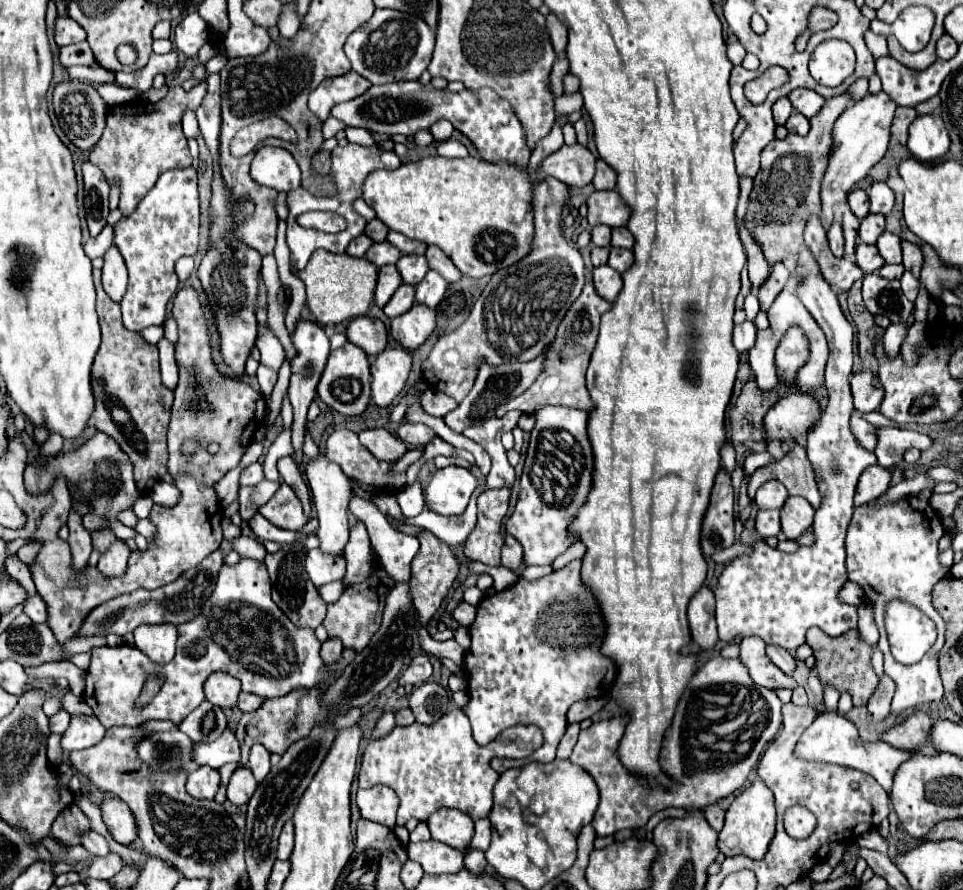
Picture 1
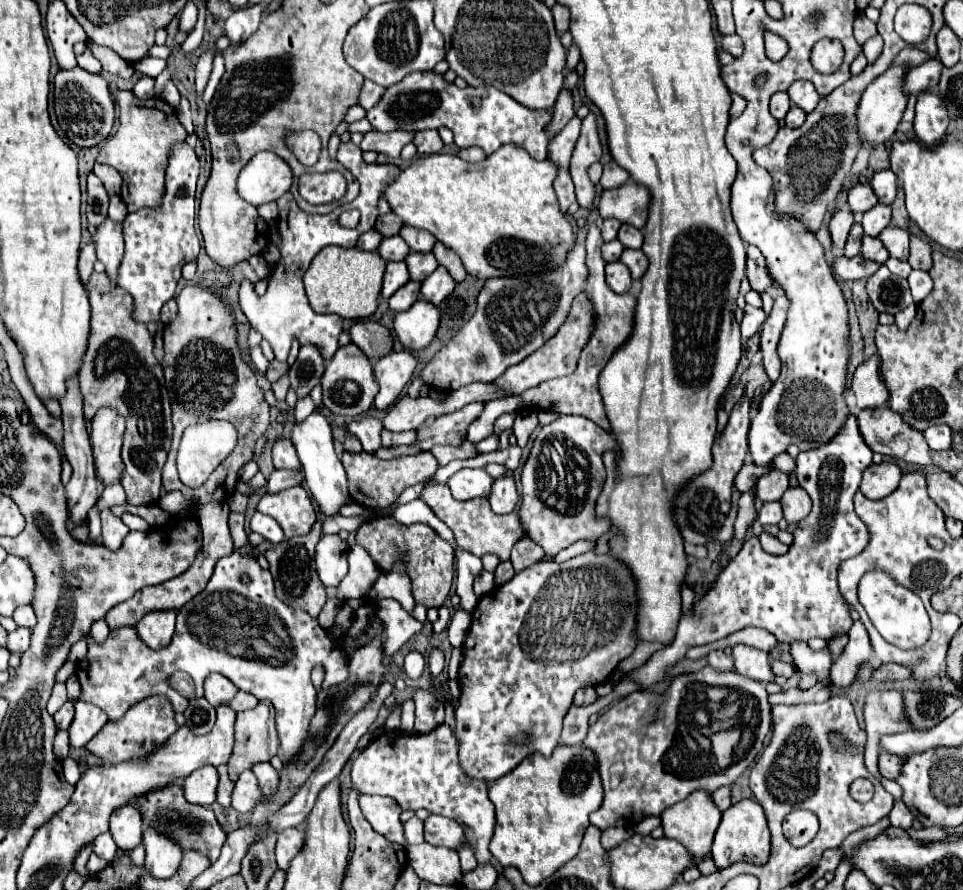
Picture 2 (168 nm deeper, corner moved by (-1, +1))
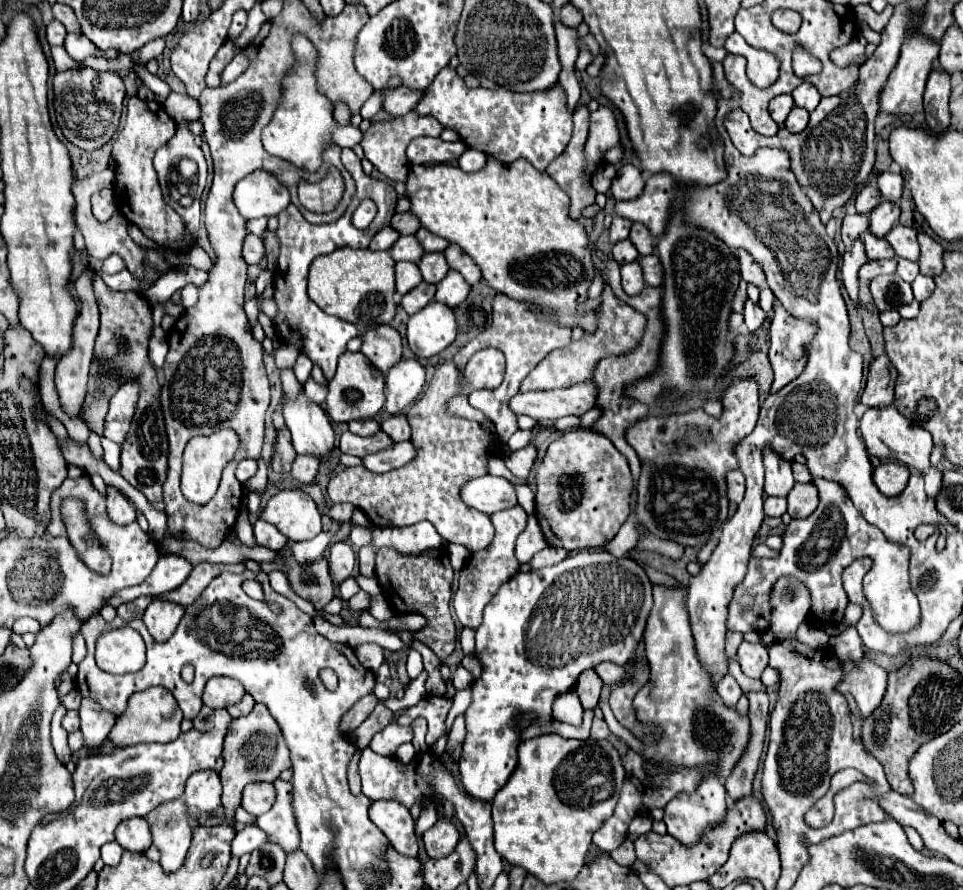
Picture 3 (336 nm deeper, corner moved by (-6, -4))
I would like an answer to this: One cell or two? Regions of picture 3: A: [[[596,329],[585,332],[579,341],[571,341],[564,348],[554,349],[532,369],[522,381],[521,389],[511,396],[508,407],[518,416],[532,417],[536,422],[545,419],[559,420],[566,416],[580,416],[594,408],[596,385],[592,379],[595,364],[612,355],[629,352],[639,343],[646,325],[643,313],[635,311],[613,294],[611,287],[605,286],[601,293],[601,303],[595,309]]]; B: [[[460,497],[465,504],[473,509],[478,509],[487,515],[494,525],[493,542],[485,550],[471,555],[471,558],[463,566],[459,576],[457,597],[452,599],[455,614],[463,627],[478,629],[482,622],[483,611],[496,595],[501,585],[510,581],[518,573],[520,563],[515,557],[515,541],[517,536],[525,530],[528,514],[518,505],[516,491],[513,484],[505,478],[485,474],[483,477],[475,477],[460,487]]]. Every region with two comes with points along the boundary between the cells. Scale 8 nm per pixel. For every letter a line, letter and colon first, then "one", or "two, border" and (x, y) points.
A: two, border (589, 381), (584, 380), (571, 386), (552, 389), (529, 391), (520, 389)
B: two, border (517, 504), (509, 508), (496, 510), (490, 515)

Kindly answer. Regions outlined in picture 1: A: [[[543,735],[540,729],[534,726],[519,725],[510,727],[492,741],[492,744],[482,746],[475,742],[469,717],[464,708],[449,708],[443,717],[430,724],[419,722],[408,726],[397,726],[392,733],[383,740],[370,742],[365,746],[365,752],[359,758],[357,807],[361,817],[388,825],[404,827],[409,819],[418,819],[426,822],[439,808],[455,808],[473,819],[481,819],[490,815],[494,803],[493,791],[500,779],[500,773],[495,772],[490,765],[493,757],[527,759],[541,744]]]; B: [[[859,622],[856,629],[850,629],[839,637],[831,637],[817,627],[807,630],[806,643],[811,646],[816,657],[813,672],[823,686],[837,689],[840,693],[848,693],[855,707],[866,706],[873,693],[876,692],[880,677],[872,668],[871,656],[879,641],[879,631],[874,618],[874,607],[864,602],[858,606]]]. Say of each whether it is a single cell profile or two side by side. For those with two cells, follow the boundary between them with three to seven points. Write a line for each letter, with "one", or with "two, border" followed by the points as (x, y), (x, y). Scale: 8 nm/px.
A: two, border (359, 788), (374, 784), (385, 784), (388, 786), (399, 801), (395, 813), (396, 825)
B: two, border (856, 627), (860, 636), (875, 648)

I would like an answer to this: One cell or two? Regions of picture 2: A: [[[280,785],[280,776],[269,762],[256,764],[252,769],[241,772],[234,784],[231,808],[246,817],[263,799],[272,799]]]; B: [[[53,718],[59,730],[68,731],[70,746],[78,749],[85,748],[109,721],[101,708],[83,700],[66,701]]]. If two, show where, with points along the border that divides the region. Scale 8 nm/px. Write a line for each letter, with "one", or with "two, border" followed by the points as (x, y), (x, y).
A: two, border (252, 769), (251, 771), (264, 797)
B: two, border (73, 703), (74, 715), (67, 730)

